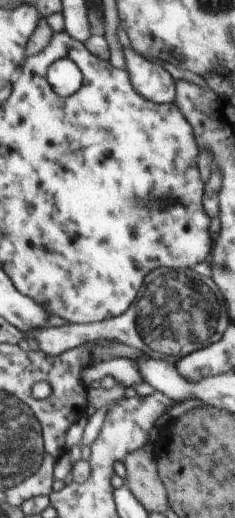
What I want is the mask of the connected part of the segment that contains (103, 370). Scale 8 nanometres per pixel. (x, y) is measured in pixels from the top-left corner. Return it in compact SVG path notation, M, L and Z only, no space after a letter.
M116 358L109 361L93 362L82 372L84 385L88 388L93 380L101 380L104 376L113 376L116 382L121 382L123 386L135 386L144 382L140 375L138 364L128 358Z

